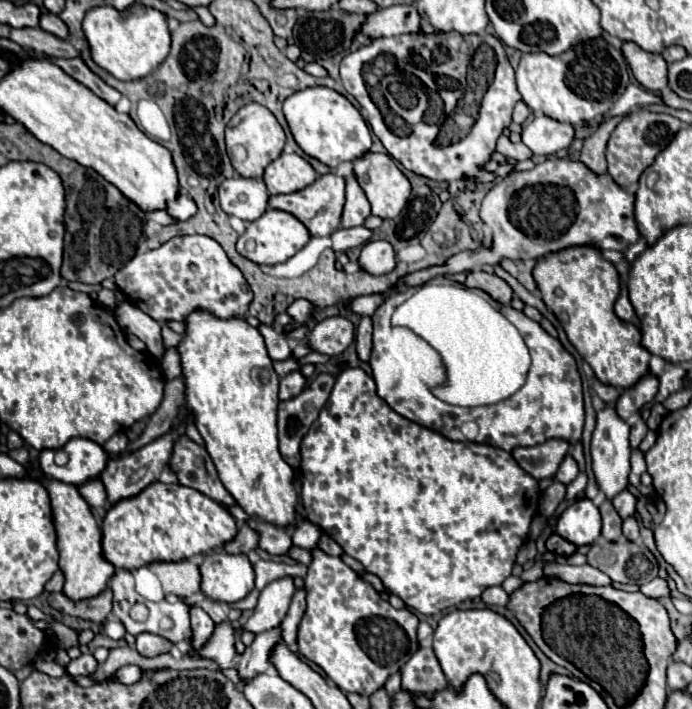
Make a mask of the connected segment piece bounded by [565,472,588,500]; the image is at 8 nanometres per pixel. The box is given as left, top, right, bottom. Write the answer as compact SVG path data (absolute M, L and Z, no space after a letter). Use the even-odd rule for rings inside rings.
M580 472L576 479L566 486L566 497L565 500L574 499L576 495L582 493L587 485L588 477L585 473Z

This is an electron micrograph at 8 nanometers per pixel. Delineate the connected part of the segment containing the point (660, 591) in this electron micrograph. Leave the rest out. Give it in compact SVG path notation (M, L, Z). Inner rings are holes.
M656 577L652 579L650 583L642 585L640 591L648 597L654 597L654 599L660 599L660 597L670 597L670 589L668 589L668 581L662 579L662 577Z

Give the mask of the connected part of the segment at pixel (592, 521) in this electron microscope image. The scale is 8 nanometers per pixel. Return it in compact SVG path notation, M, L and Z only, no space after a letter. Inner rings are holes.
M582 499L560 515L556 533L576 547L582 547L592 545L596 539L600 539L600 527L602 519L598 507L590 499Z

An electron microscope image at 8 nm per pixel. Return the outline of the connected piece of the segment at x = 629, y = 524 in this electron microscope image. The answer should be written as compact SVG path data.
M628 517L624 519L624 537L630 541L638 541L640 539L640 523L636 517Z

